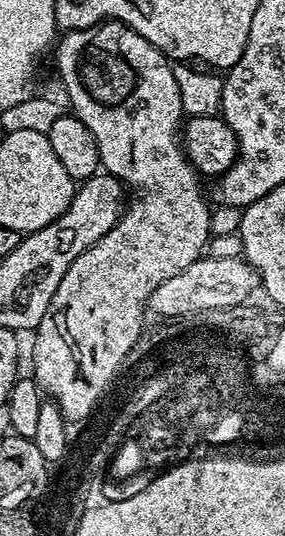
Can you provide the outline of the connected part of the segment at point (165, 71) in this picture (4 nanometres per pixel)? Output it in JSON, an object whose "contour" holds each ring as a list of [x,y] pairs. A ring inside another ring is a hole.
{"contour":[[[107,22],[97,24],[94,28],[81,28],[75,32],[66,32],[63,37],[62,41],[60,41],[61,39],[57,41],[57,44],[59,43],[58,53],[54,56],[54,64],[58,67],[62,88],[66,91],[71,106],[74,107],[71,108],[73,115],[78,116],[80,122],[84,122],[84,126],[88,126],[88,130],[92,130],[92,138],[96,138],[96,146],[100,150],[100,165],[104,169],[105,175],[115,176],[117,180],[122,181],[127,189],[138,188],[134,201],[131,204],[129,201],[125,205],[122,217],[118,219],[116,226],[112,226],[112,230],[108,230],[108,234],[101,236],[91,248],[84,250],[84,254],[80,254],[80,258],[76,258],[76,262],[72,262],[72,266],[68,266],[64,278],[60,278],[60,286],[56,286],[56,294],[52,294],[52,302],[48,302],[48,310],[44,310],[44,318],[40,318],[38,327],[33,333],[33,336],[35,335],[33,379],[43,393],[58,405],[65,419],[73,422],[75,418],[85,416],[86,412],[89,411],[94,397],[98,396],[98,392],[101,392],[102,386],[109,379],[115,364],[118,364],[122,354],[129,348],[131,340],[134,340],[135,332],[138,332],[139,317],[150,302],[148,293],[154,288],[154,285],[167,282],[168,278],[175,277],[176,274],[187,269],[207,251],[205,250],[206,243],[212,239],[210,231],[212,208],[211,205],[206,205],[206,196],[202,193],[201,186],[198,185],[199,173],[191,164],[186,156],[186,149],[182,146],[180,129],[184,124],[184,113],[181,106],[180,87],[174,77],[171,61],[167,60],[166,55],[160,50],[156,50],[156,46],[152,46],[152,42],[148,42],[148,38],[140,38],[140,34],[136,34],[136,30],[126,28],[117,22]]]}

